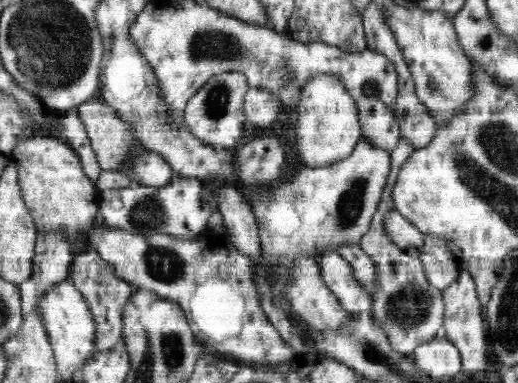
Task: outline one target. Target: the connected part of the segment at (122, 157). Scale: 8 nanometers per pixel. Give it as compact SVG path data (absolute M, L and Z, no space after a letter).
M88 101L78 105L75 111L80 115L80 120L86 127L91 146L103 170L125 173L134 154L146 151L144 147L141 147L139 140L134 137L130 123L122 121L116 109L111 108L106 101Z

